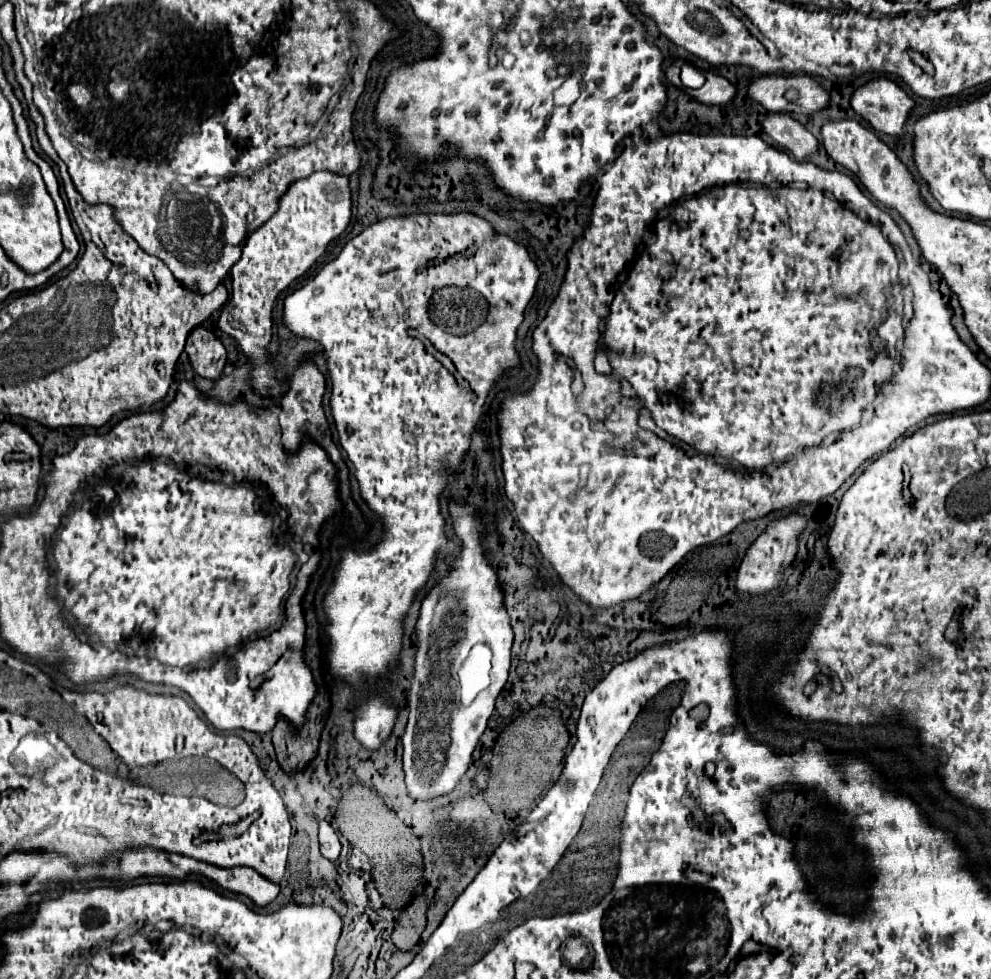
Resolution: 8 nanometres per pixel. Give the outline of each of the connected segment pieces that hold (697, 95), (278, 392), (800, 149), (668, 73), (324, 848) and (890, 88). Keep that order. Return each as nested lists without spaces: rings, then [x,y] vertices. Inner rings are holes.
[[[706,72],[706,84],[698,90],[692,88],[684,88],[694,100],[698,100],[700,104],[706,106],[728,106],[734,102],[736,96],[736,86],[730,84],[726,78]]]
[[[314,172],[312,176],[308,176],[304,180],[296,180],[292,186],[288,186],[288,192],[284,192],[284,196],[280,196],[278,212],[266,224],[262,224],[256,232],[252,232],[252,236],[246,240],[246,246],[242,250],[242,258],[232,266],[232,294],[220,314],[218,326],[222,332],[236,338],[238,344],[242,346],[244,354],[248,354],[252,358],[254,370],[252,370],[250,386],[260,396],[278,398],[286,392],[286,386],[282,382],[274,380],[274,366],[270,366],[270,360],[266,360],[266,356],[268,356],[266,346],[270,344],[270,336],[272,336],[274,300],[292,280],[302,276],[326,252],[328,244],[334,238],[338,238],[346,230],[346,226],[350,222],[350,214],[352,214],[350,208],[352,208],[352,202],[350,202],[350,188],[348,188],[346,176],[336,176],[330,172]]]
[[[770,114],[764,120],[764,130],[770,138],[774,138],[780,146],[790,150],[796,160],[804,162],[812,154],[818,152],[818,140],[794,118],[786,114]]]
[[[681,58],[676,60],[673,64],[669,65],[665,69],[665,80],[680,89],[683,88],[683,84],[680,79],[681,67],[685,61]]]
[[[320,822],[320,852],[334,862],[340,856],[340,850],[342,844],[338,840],[336,830],[330,826],[330,822]]]
[[[888,78],[872,80],[858,88],[850,104],[874,130],[890,136],[904,134],[904,124],[914,108],[914,100]]]

